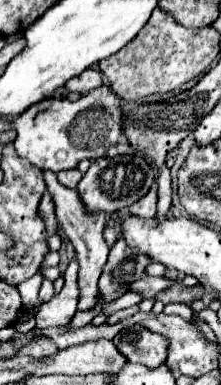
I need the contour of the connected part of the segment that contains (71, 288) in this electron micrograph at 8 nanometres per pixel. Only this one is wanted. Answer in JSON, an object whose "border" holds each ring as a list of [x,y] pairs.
{"border":[[[72,261],[68,265],[68,269],[64,271],[64,289],[62,293],[54,295],[52,301],[42,303],[42,307],[36,313],[36,325],[38,327],[56,327],[56,325],[68,325],[76,313],[76,305],[78,305],[78,283],[76,283],[76,275],[78,275],[78,263]]]}

